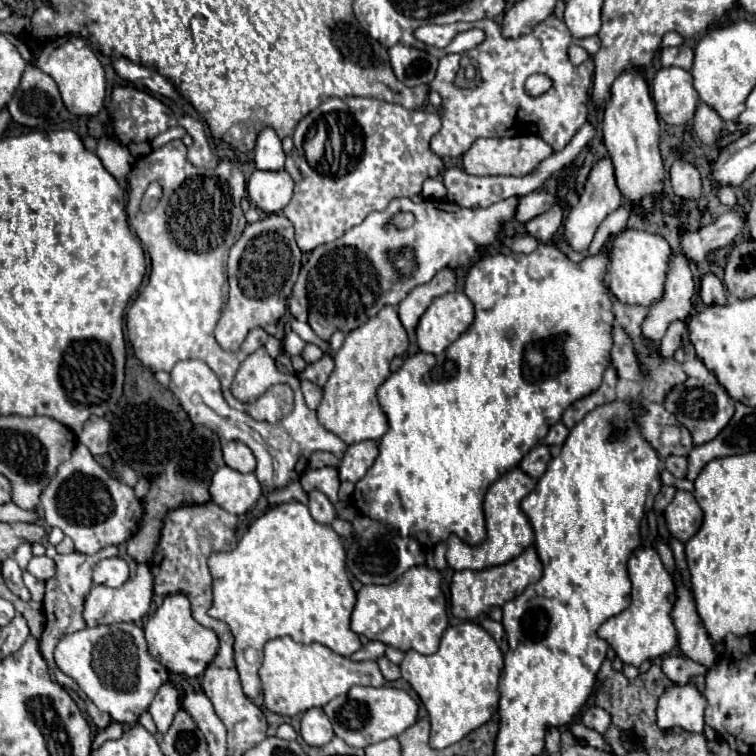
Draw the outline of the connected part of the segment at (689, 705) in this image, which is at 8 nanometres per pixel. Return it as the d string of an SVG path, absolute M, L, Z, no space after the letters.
M692 680L684 686L672 684L658 700L658 726L662 730L682 728L690 732L702 732L704 708L706 700Z

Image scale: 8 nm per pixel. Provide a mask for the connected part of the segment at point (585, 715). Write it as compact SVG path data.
M590 706L590 708L584 708L580 712L580 722L590 728L590 730L596 730L598 734L604 734L610 726L610 716L608 712L604 712L602 708L598 706Z

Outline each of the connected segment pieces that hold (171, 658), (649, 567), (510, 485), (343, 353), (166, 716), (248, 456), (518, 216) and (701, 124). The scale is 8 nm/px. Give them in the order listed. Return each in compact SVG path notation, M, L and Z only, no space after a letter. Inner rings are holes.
M184 594L166 596L162 606L144 624L144 632L146 632L146 642L152 658L164 664L168 672L182 674L188 678L202 676L208 664L214 660L220 646L216 632L212 632L210 628L204 628L194 620L190 600Z
M638 548L630 556L628 574L632 580L632 604L618 616L606 620L598 628L598 636L610 644L610 648L624 664L632 664L638 668L642 662L654 660L670 652L678 642L676 628L670 616L676 602L676 586L672 576L662 566L662 560L654 548Z
M512 468L504 476L500 476L488 488L486 498L484 498L484 514L486 514L486 528L488 528L486 542L482 542L478 546L470 546L466 542L456 542L456 538L450 536L446 540L446 544L448 544L448 552L446 552L448 566L452 570L482 570L488 566L504 564L504 562L516 558L528 546L532 546L534 544L532 524L530 524L528 516L524 516L520 502L528 492L532 492L534 486L536 486L536 482L526 472L522 472L520 468Z
M384 306L366 324L348 332L342 348L334 356L334 372L324 386L324 398L316 410L320 424L346 444L380 440L388 430L388 418L376 398L376 390L390 376L392 358L402 356L406 350L408 334L394 306Z
M166 680L160 686L160 690L150 706L150 714L152 714L160 734L164 734L170 728L178 710L180 710L180 694L178 694L176 686L170 680Z
M224 442L222 454L224 454L224 462L238 472L254 472L256 468L256 458L252 450L242 442Z
M530 192L528 196L522 196L518 200L514 220L526 224L534 216L546 212L552 206L552 202L554 202L554 194L548 194L548 192Z
M702 102L694 114L694 134L698 136L698 140L706 146L712 146L720 140L722 130L724 130L722 118L716 114L716 110Z

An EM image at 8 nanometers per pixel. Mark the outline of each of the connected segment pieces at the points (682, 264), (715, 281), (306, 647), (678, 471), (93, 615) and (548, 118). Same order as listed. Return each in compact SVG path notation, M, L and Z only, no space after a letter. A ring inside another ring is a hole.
M676 252L672 268L666 278L664 296L662 300L650 306L650 314L642 324L644 336L650 342L660 344L662 336L666 334L666 328L674 320L686 320L690 316L692 294L694 294L694 280L690 260L682 252Z
M712 272L706 274L702 278L702 286L700 286L700 298L706 306L724 306L726 304L726 290L720 282L718 276L714 276Z
M290 636L274 638L264 646L264 664L260 668L264 686L264 704L282 716L296 716L316 706L326 706L332 698L348 692L352 686L384 686L386 680L374 660L352 662L332 652L320 642L298 644Z
M668 456L664 460L666 470L674 476L674 478L684 478L686 470L688 470L688 458L686 456Z
M140 564L136 578L130 578L120 588L108 588L102 584L94 586L86 596L86 604L84 604L86 624L100 626L100 624L114 624L114 622L142 622L142 618L148 614L152 604L152 594L154 594L152 586L154 586L154 580L146 564Z
M554 14L536 24L532 32L518 38L504 38L502 24L498 24L496 20L480 20L476 24L480 24L478 28L486 32L486 40L480 46L468 50L466 54L446 54L444 58L440 58L432 90L442 96L442 128L430 140L432 152L440 158L460 158L478 138L526 134L540 136L554 150L564 148L588 120L590 74L594 74L592 58L588 58L580 66L570 64L568 46L578 44L586 48L590 56L594 56L600 48L598 36L574 38L568 32L566 24ZM462 56L470 56L474 60L474 66L482 74L482 84L476 90L460 90L454 86L454 76L460 68ZM532 74L548 76L552 80L552 88L540 96L528 96L524 82Z

